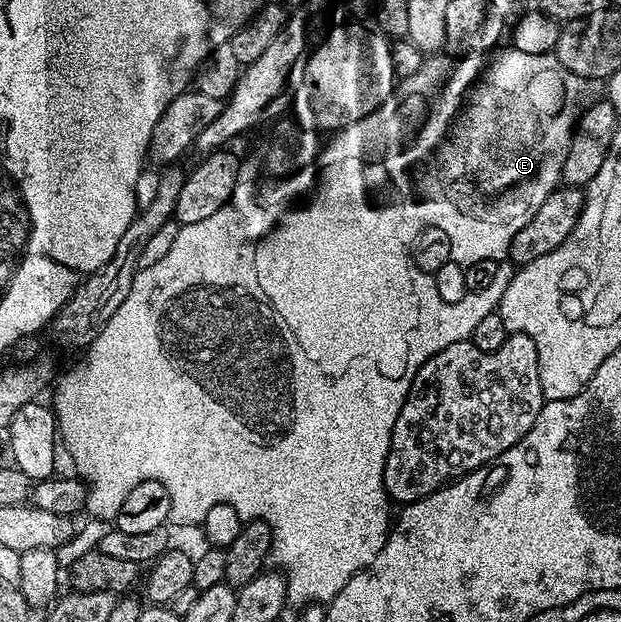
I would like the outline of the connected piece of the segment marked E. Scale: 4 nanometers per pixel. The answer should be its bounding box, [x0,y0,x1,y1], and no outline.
[52,46,599,605]

